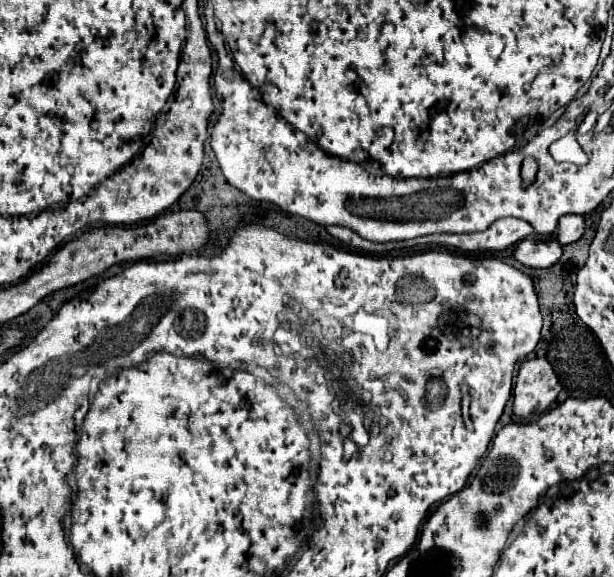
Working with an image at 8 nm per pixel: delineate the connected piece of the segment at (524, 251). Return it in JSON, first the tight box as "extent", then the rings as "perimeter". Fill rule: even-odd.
{"extent":[514,239,562,269],"perimeter":[[[522,239],[514,249],[514,259],[530,269],[546,269],[554,265],[562,257],[562,247],[556,243],[556,239],[550,241],[534,241],[534,239]]]}

